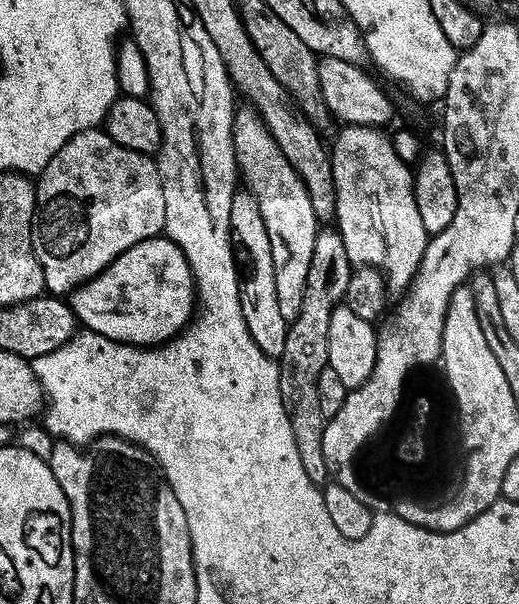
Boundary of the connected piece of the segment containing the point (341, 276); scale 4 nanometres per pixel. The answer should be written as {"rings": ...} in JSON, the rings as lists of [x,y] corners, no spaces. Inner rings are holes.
{"rings":[[[320,228],[317,239],[313,243],[313,260],[309,262],[309,275],[305,279],[305,299],[301,299],[301,311],[297,311],[297,319],[290,321],[285,335],[285,351],[277,359],[279,362],[279,386],[281,387],[281,403],[285,403],[285,415],[289,419],[289,427],[293,427],[293,440],[297,443],[297,455],[301,455],[301,467],[305,467],[305,475],[314,485],[323,487],[329,481],[325,454],[321,452],[321,439],[325,419],[321,415],[317,396],[317,378],[327,368],[329,355],[329,319],[333,319],[333,311],[344,304],[349,287],[353,266],[349,255],[345,255],[345,243],[341,239],[338,228]]]}

